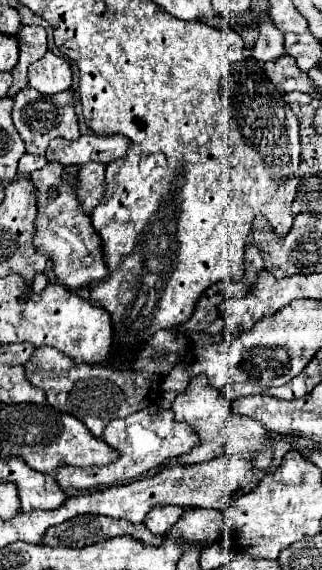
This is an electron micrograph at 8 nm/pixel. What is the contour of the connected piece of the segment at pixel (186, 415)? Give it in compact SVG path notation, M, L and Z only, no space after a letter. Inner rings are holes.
M204 374L194 376L190 380L188 388L176 396L172 410L176 414L176 420L180 420L180 422L186 420L196 430L196 434L200 436L200 444L192 452L170 460L168 466L172 466L172 464L184 466L184 464L192 464L192 462L206 462L212 456L230 454L230 448L248 448L248 450L256 452L256 470L262 470L264 466L268 466L268 462L272 458L272 440L262 434L264 426L260 426L260 422L254 422L252 418L240 418L240 414L234 414L230 408L226 408L224 398L220 396L220 392L216 392L208 384L208 378Z

